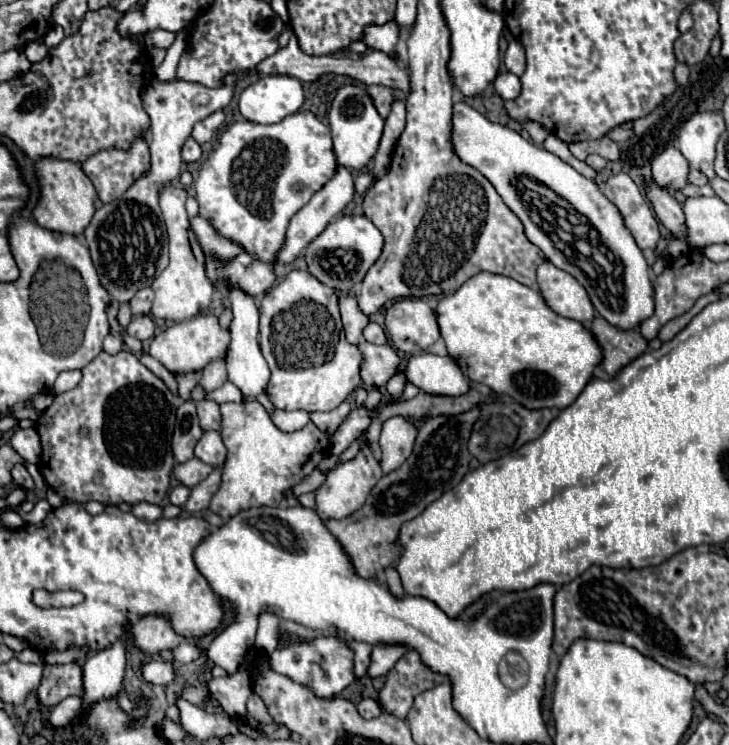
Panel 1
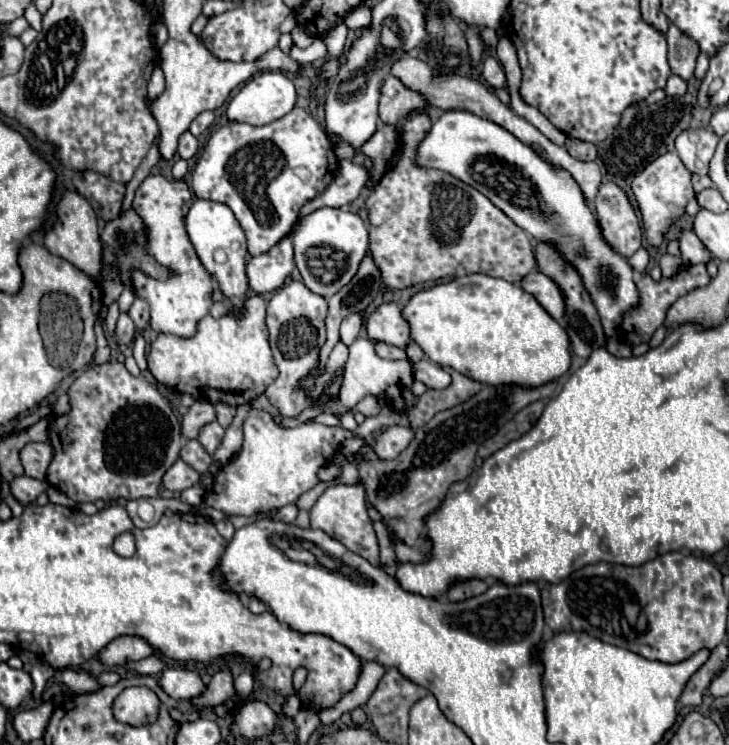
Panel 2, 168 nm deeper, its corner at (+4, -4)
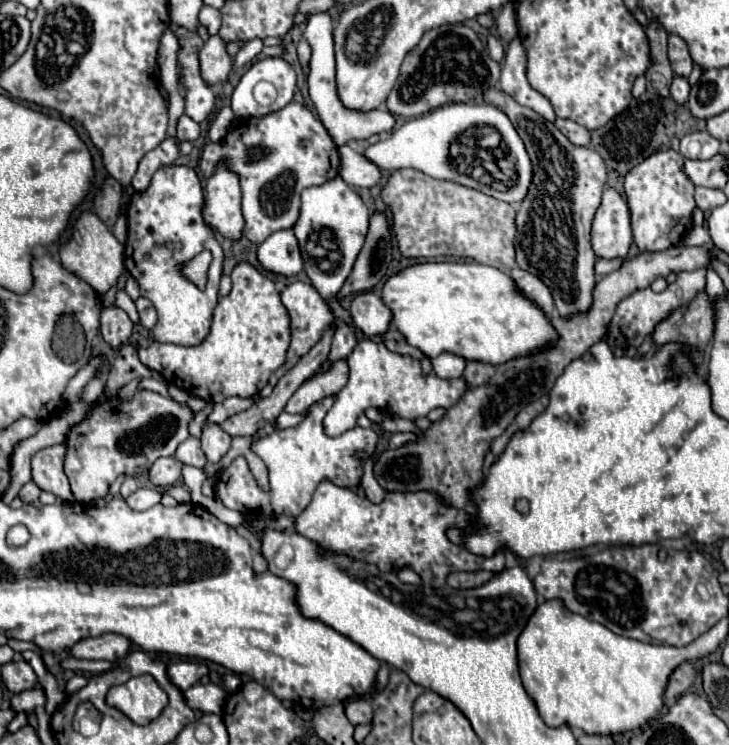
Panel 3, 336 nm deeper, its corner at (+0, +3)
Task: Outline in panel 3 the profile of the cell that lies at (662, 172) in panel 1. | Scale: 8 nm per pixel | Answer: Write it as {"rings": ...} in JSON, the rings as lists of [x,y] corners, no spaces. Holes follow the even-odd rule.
{"rings":[[[673,149],[647,157],[625,175],[625,193],[631,209],[633,241],[641,251],[665,251],[677,245],[691,229],[691,211],[695,209],[695,185],[683,171],[685,157]]]}

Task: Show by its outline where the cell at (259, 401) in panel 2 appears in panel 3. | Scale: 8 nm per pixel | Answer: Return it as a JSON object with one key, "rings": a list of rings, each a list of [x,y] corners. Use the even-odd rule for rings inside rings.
{"rings":[[[347,359],[333,361],[327,371],[317,373],[315,377],[305,381],[297,389],[297,393],[293,393],[293,397],[289,399],[285,411],[287,413],[303,413],[303,411],[307,411],[311,405],[323,401],[325,397],[337,395],[345,387],[347,379],[349,379]]]}

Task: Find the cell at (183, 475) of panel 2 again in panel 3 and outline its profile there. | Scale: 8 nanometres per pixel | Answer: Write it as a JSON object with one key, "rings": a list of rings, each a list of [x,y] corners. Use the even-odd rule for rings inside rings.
{"rings":[[[163,457],[161,461],[155,461],[155,465],[149,471],[149,479],[155,487],[169,487],[181,481],[183,463],[177,461],[177,457]]]}

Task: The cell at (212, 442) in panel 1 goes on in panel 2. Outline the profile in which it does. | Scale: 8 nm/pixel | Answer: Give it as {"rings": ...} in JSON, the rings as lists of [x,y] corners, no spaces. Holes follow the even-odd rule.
{"rings":[[[189,440],[183,448],[181,448],[181,460],[185,460],[193,470],[197,470],[199,474],[207,472],[209,466],[213,464],[213,458],[203,450],[203,446],[197,440]]]}

